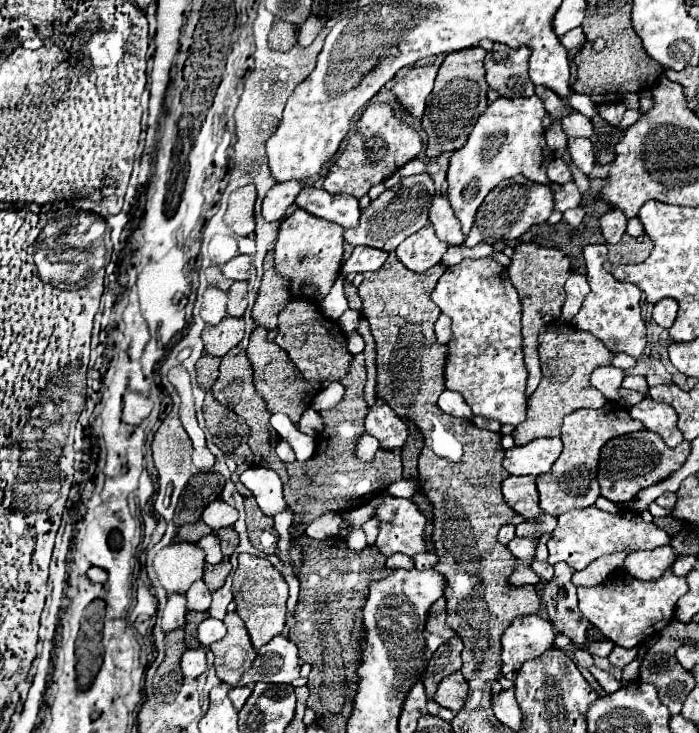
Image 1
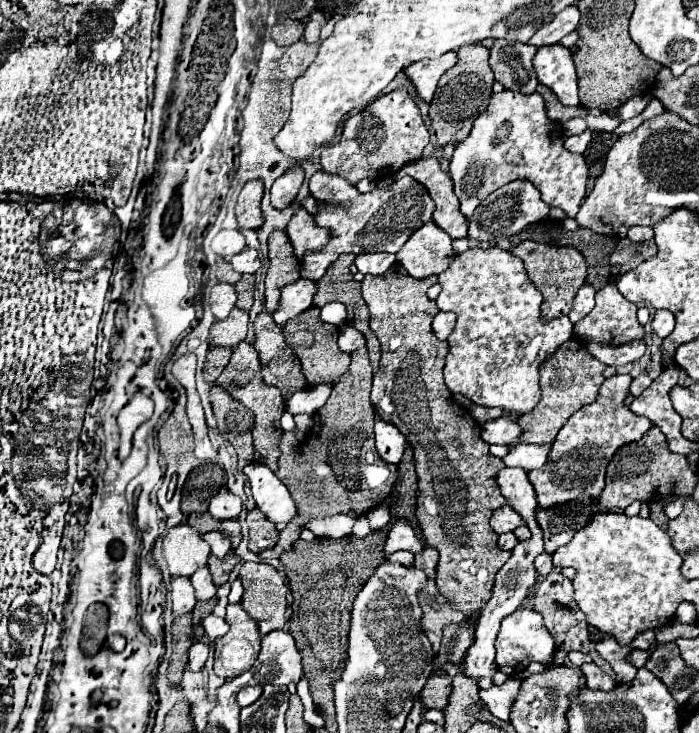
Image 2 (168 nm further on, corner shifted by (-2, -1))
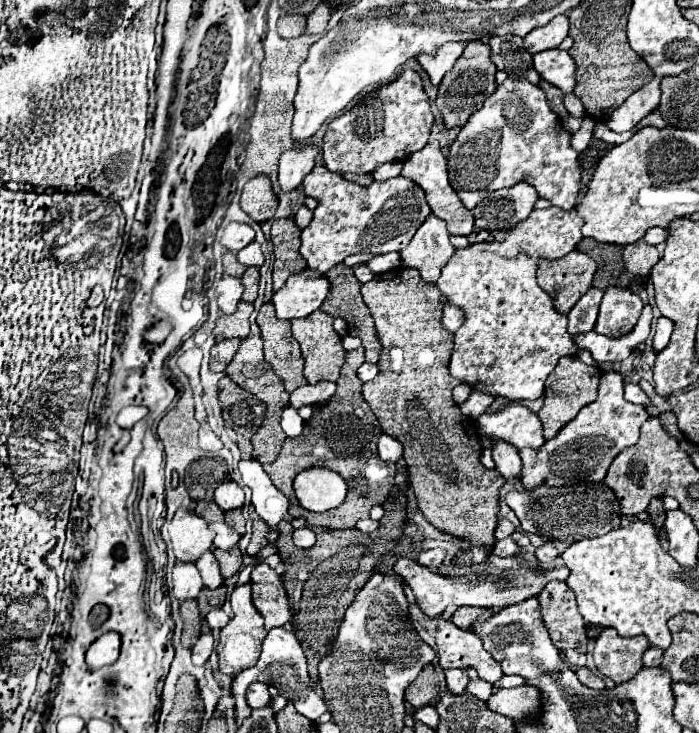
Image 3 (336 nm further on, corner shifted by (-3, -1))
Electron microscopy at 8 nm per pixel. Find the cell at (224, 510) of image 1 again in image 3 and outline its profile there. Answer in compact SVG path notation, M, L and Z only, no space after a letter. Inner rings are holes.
M222 482L216 492L214 492L214 502L222 508L222 510L234 510L234 508L242 508L244 504L244 490L236 484L236 482Z

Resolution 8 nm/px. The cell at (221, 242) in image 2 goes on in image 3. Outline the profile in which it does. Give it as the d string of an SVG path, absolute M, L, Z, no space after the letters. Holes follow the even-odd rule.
M230 222L222 234L222 246L226 246L230 252L240 252L252 240L254 240L254 230L250 224Z

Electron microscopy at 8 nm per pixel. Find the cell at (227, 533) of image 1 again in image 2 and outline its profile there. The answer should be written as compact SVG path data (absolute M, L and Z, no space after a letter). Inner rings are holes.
M223 520L219 526L219 532L231 538L231 546L237 548L241 542L241 526L237 520Z

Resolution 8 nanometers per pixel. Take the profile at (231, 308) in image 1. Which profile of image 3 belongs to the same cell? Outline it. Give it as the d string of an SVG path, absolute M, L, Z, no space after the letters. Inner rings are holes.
M248 268L242 276L242 284L244 284L244 294L242 294L242 300L246 302L254 302L256 296L258 296L258 282L260 282L260 274L258 274L258 268Z

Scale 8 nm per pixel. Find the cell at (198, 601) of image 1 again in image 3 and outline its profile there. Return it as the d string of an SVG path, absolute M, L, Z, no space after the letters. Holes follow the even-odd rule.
M206 550L206 554L202 554L202 558L198 558L196 566L198 566L200 574L202 574L202 580L204 580L204 586L206 586L206 588L214 590L214 588L218 588L218 586L224 582L222 574L220 574L218 560L214 558L212 550Z

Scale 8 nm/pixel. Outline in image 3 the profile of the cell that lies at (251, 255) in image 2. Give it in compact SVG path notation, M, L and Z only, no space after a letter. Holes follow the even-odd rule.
M254 240L246 248L238 252L238 262L244 266L262 266L264 264L264 254L260 250L260 244Z

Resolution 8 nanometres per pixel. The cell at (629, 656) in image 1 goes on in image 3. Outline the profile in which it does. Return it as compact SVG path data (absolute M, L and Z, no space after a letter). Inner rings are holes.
M652 646L650 650L646 650L646 654L642 658L644 660L644 666L660 666L662 664L662 656L664 656L664 650Z

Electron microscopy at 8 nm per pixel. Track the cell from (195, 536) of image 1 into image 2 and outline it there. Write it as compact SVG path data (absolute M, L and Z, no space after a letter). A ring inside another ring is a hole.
M203 512L203 514L191 514L191 516L187 518L187 524L193 526L193 528L197 528L197 532L201 532L201 534L219 528L219 520L211 518L209 512Z

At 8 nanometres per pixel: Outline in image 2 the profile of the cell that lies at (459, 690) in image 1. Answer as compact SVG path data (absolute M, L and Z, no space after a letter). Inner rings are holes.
M439 672L439 674L431 674L427 684L421 690L421 702L425 708L435 708L435 710L445 710L447 702L449 702L449 690L451 686L451 676L447 672Z

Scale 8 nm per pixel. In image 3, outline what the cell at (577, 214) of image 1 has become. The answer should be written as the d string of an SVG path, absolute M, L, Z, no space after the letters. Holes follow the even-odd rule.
M546 208L532 210L532 214L506 232L502 242L480 242L466 248L458 248L452 258L442 268L442 278L438 280L438 290L452 304L466 312L466 320L454 334L454 352L450 358L450 374L474 390L488 392L492 396L502 396L508 400L536 400L544 392L544 382L548 374L556 368L558 360L568 354L578 354L578 346L566 330L568 318L554 308L552 296L548 296L536 284L538 260L556 260L576 250L582 240L580 228L584 226L576 210Z

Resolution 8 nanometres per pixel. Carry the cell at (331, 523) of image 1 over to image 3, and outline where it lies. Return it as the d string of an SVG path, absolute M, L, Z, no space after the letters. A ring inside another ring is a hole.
M310 528L294 530L292 538L294 538L294 544L296 544L298 548L312 548L314 542L316 542L316 534L314 534Z

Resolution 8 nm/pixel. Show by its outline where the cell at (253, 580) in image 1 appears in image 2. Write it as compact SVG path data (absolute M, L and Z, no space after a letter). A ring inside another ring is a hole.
M243 562L241 570L239 570L239 580L243 582L243 598L241 598L241 606L243 610L257 622L261 636L273 632L273 630L281 630L287 622L285 618L285 610L287 610L287 584L285 584L285 574L275 570L271 564L263 564L263 562Z

